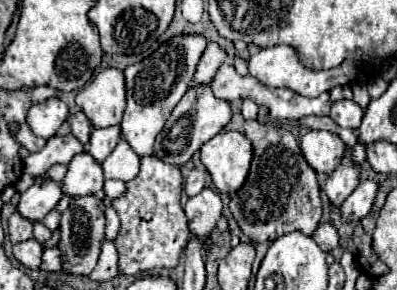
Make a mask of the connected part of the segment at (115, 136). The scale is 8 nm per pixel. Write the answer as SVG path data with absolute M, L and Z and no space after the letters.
M119 125L115 127L103 127L103 129L93 129L91 141L89 141L89 153L97 161L105 161L105 157L115 149L115 145L121 139Z

